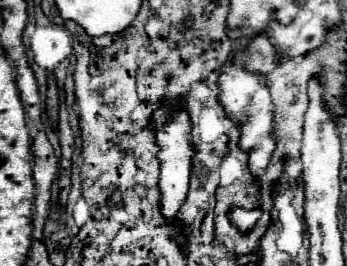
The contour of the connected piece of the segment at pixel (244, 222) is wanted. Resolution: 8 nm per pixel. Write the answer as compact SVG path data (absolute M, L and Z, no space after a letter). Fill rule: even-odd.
M233 208L231 210L231 222L241 230L247 232L257 220L259 220L261 212L259 210L241 210L241 208Z

